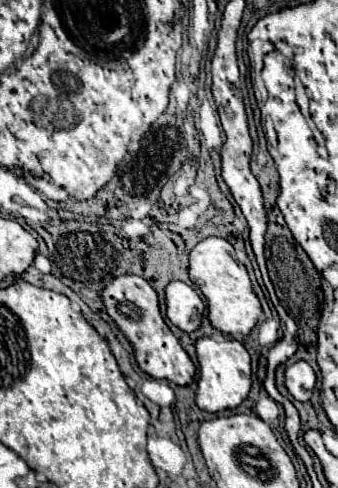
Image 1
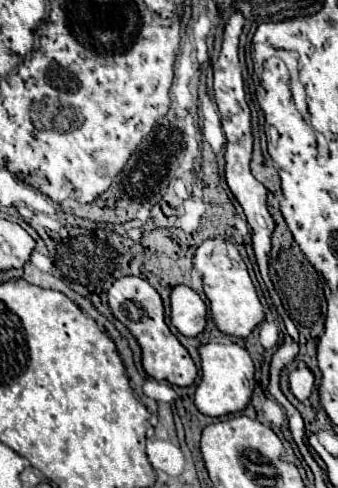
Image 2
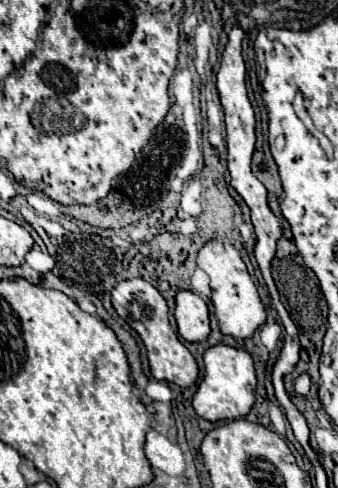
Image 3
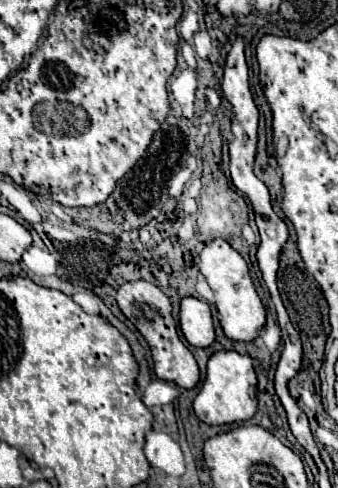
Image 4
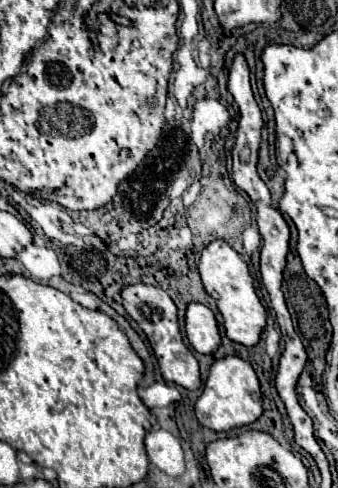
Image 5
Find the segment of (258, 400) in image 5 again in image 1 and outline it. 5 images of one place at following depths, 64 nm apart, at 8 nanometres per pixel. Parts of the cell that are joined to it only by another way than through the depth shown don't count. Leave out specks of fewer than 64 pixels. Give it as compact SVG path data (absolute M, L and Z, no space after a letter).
M202 336L196 340L196 354L200 364L196 404L206 412L220 412L224 408L236 408L250 392L252 372L250 372L250 354L238 340L214 340Z

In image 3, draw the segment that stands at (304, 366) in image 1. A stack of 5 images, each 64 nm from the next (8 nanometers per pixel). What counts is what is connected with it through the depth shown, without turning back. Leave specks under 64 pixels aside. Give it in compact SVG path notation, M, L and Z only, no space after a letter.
M300 374L300 376L294 380L294 390L296 390L296 394L306 396L306 394L310 392L310 384L312 384L310 376L308 376L308 374Z

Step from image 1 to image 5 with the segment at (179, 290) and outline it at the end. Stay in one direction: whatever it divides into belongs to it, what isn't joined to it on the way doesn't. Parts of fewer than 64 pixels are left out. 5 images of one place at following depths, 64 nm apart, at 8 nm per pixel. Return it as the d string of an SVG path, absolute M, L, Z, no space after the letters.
M190 302L186 308L186 338L196 352L210 354L220 346L218 324L214 312L200 302Z

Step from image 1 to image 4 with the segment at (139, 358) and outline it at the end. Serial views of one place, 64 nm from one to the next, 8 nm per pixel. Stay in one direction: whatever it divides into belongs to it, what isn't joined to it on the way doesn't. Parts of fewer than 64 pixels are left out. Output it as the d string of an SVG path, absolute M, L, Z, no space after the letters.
M134 280L134 282L126 282L118 288L116 304L118 304L120 312L146 338L150 352L152 352L152 360L154 360L154 374L166 382L174 382L180 388L194 388L200 378L198 364L196 364L192 352L178 338L178 332L176 332L174 320L172 320L172 304L166 298L166 294L158 286L154 286L146 280Z

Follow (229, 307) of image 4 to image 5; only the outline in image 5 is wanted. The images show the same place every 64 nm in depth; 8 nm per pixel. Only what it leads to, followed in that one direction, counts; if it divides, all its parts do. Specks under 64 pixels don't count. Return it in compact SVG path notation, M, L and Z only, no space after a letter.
M214 240L204 248L198 268L202 274L204 288L218 294L216 306L224 318L226 336L244 346L254 346L260 340L260 334L266 326L266 310L260 304L260 298L256 296L254 282L252 282L246 262L230 244L226 244L224 240Z

